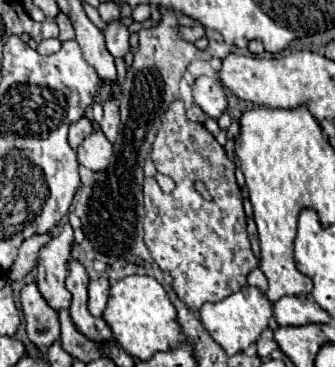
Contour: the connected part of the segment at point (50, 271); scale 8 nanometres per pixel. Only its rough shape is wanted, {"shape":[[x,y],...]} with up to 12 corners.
{"shape":[[59,224],[39,254],[37,286],[55,310],[71,306],[73,228]]}

